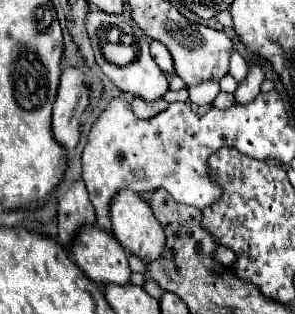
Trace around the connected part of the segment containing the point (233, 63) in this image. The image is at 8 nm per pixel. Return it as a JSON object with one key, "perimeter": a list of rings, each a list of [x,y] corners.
{"perimeter":[[[234,51],[230,57],[230,75],[236,79],[236,83],[242,83],[242,79],[246,79],[246,73],[248,73],[246,61],[238,51]]]}

